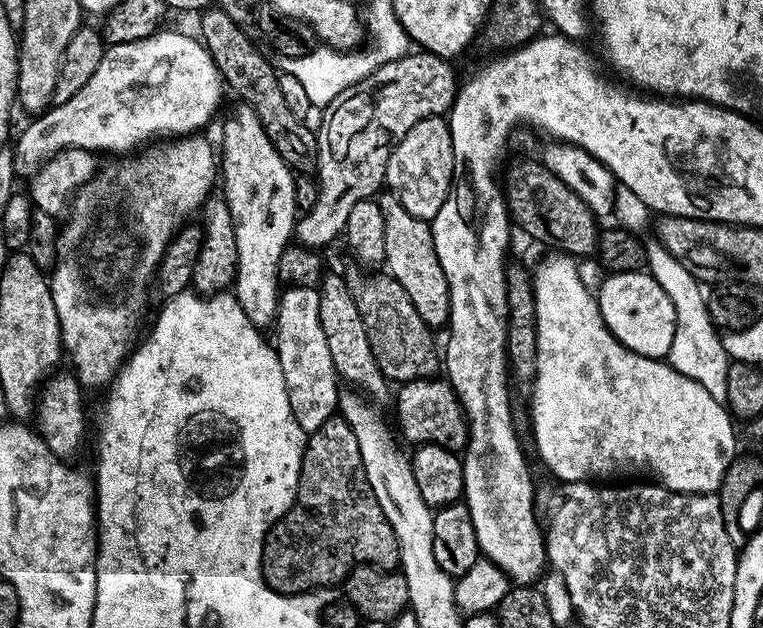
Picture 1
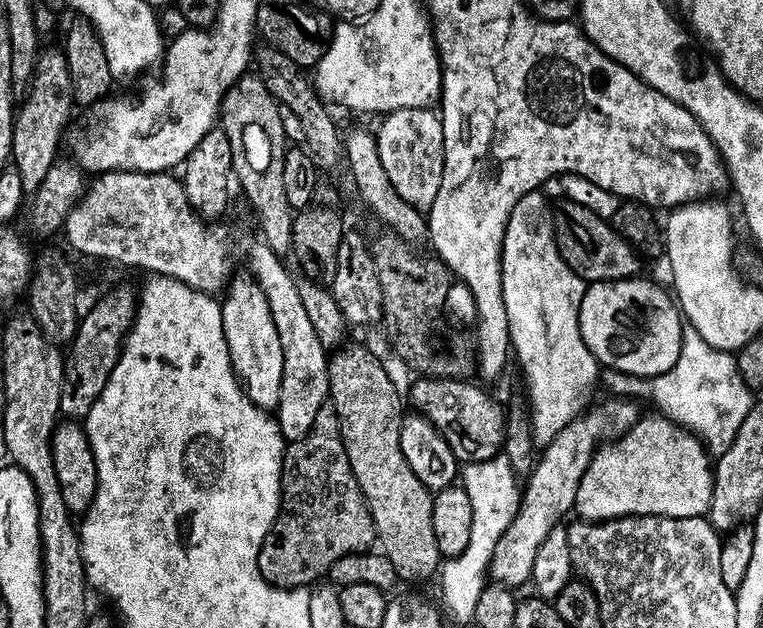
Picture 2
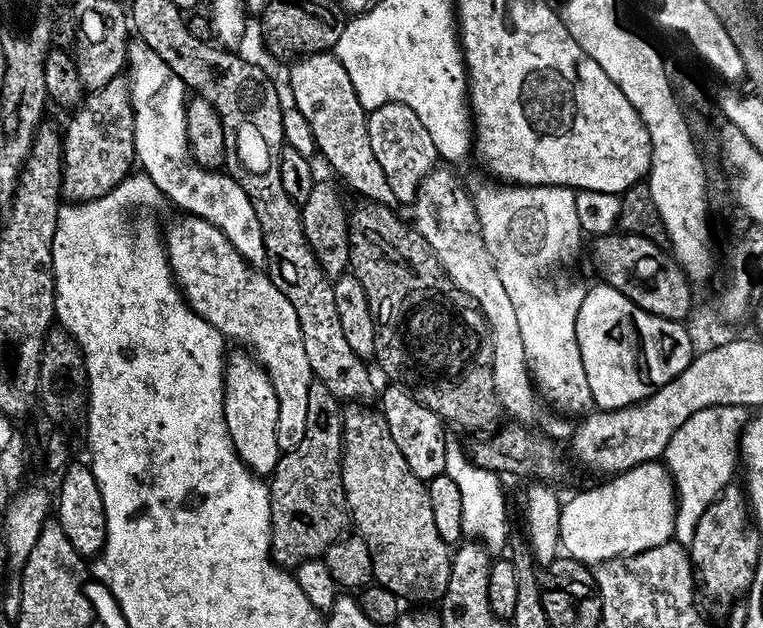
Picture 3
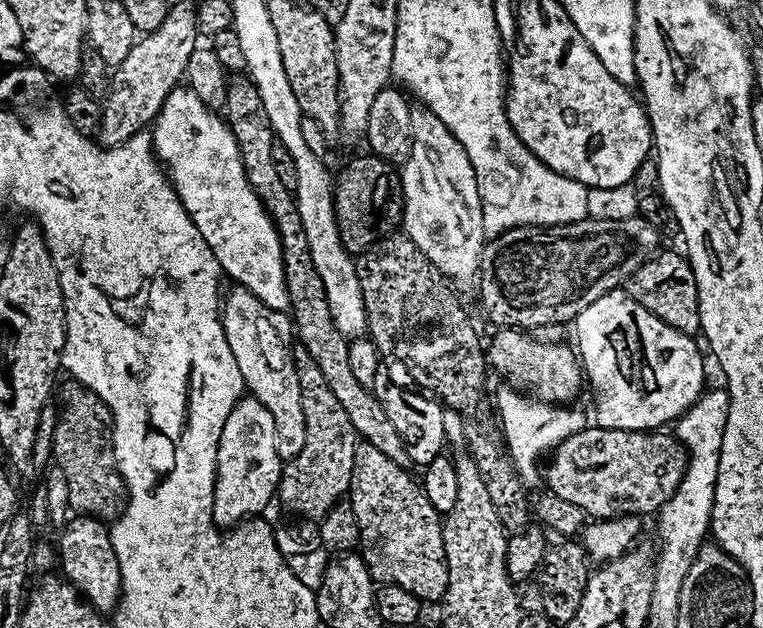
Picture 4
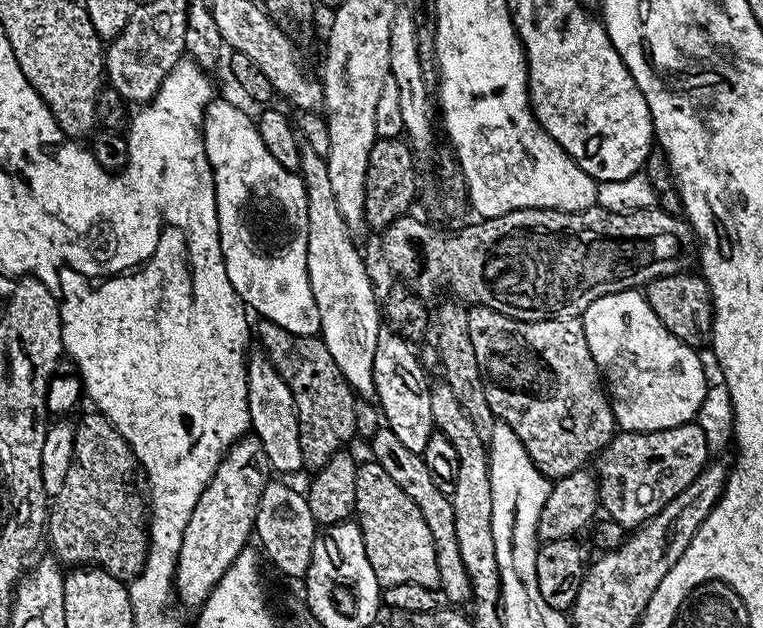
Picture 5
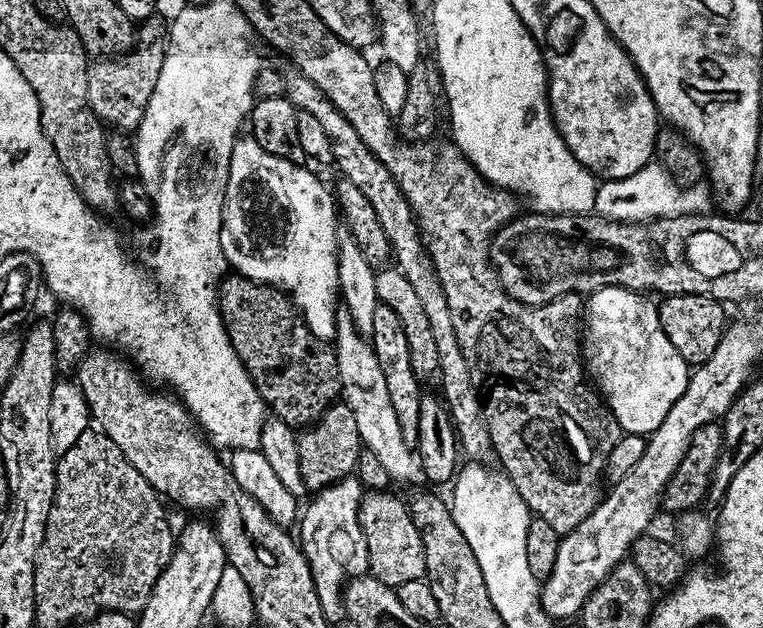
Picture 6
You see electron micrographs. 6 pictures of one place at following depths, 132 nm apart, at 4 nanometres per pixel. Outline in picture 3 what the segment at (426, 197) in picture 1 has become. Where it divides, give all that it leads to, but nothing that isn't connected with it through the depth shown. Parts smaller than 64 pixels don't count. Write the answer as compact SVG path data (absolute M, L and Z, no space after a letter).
M383 104L371 109L368 112L368 129L374 158L378 158L382 171L386 174L386 182L390 182L390 190L394 190L396 204L412 206L419 194L421 182L438 164L430 130L422 126L422 118L418 118L418 114L414 114L414 110L405 104Z

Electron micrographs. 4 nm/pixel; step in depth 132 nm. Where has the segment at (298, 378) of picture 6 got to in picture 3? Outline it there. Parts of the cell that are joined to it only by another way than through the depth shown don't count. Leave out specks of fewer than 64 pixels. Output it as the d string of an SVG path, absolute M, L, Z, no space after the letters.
M313 379L310 386L310 406L306 410L306 434L302 434L302 442L298 442L298 446L287 449L281 455L280 460L276 464L276 471L271 473L270 487L270 514L272 515L272 560L279 564L285 570L295 570L299 564L306 560L314 560L323 557L327 550L338 537L345 535L346 529L349 527L350 517L348 515L348 503L344 497L344 487L342 486L342 474L340 473L340 461L344 450L344 414L342 411L341 401L336 399L334 393L320 380Z

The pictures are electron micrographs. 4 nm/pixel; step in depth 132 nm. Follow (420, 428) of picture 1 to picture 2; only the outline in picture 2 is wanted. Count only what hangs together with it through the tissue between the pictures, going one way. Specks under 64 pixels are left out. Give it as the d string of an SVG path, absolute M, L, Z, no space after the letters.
M425 376L416 378L409 390L408 396L406 392L406 400L409 405L412 404L417 413L433 424L438 430L438 434L442 434L442 438L446 438L446 446L450 446L450 450L456 455L457 461L467 464L487 464L495 461L501 455L504 447L504 429L506 427L506 408L502 403L499 404L494 397L488 392L483 392L479 388L479 383L472 384L468 380L444 380L440 376Z

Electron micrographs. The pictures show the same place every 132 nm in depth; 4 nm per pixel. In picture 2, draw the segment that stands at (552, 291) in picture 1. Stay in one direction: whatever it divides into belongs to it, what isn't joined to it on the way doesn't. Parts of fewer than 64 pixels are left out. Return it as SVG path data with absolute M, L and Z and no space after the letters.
M641 415L635 426L615 442L605 443L596 449L592 461L582 474L576 495L577 517L588 522L618 520L621 516L665 516L666 518L694 518L704 516L712 497L714 464L703 440L687 428L677 427L667 416Z

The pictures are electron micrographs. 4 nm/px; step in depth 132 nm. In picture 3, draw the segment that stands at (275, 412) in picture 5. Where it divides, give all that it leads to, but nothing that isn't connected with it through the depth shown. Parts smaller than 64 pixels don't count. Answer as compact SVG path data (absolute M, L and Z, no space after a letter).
M184 214L181 220L173 222L162 236L162 243L168 254L168 265L172 268L173 277L184 297L188 301L188 305L192 307L197 314L206 322L210 322L210 326L214 326L219 330L221 337L237 340L240 346L247 346L254 353L260 365L268 371L268 377L272 379L274 386L274 394L278 394L278 446L281 450L287 450L298 446L298 442L302 442L302 434L306 434L306 410L310 406L310 386L314 379L312 367L310 366L310 358L306 358L306 346L302 344L302 326L298 324L298 314L294 314L294 306L290 306L290 298L286 298L286 294L282 294L282 290L278 290L278 286L274 286L274 282L268 277L267 271L261 270L259 267L248 263L246 257L236 249L226 238L226 234L214 226L201 216Z

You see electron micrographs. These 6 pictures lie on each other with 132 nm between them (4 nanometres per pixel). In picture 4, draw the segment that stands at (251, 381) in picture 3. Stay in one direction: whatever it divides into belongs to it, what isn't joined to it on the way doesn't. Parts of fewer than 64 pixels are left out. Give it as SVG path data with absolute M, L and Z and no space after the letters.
M251 394L245 395L236 403L234 410L226 414L226 422L222 426L222 434L218 438L218 458L216 459L216 481L214 482L214 498L212 499L212 519L221 529L227 530L240 523L241 520L256 518L260 512L277 495L280 486L280 470L282 461L278 450L274 450L274 418L262 402L258 402Z

